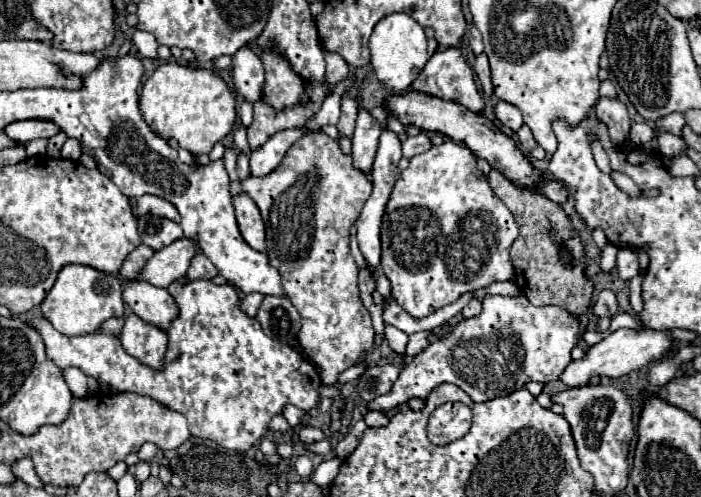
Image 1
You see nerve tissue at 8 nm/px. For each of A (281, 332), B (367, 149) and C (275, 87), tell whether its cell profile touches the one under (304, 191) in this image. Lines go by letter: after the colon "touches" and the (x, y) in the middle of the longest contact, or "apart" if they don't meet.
A: touches (297, 314)
B: touches (357, 168)
C: apart

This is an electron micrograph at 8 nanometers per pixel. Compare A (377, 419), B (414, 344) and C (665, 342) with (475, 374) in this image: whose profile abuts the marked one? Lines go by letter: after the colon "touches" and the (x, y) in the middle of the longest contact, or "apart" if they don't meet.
A: touches (377, 410)
B: touches (422, 350)
C: touches (564, 369)

